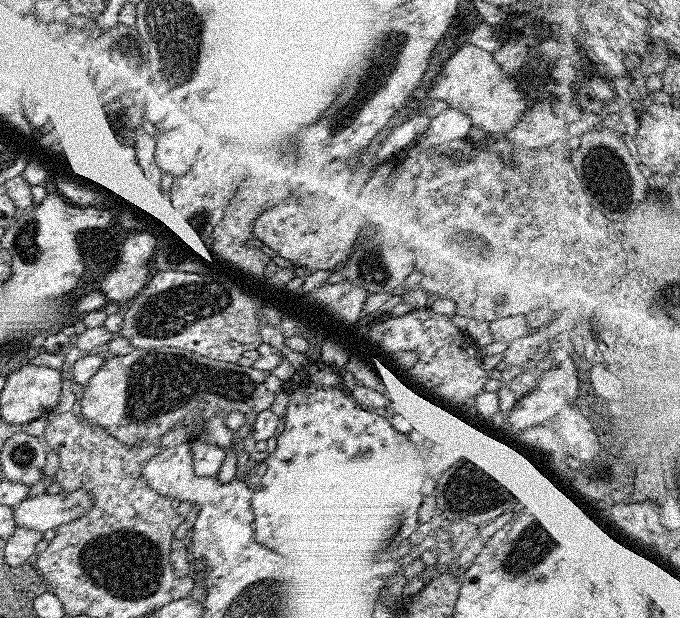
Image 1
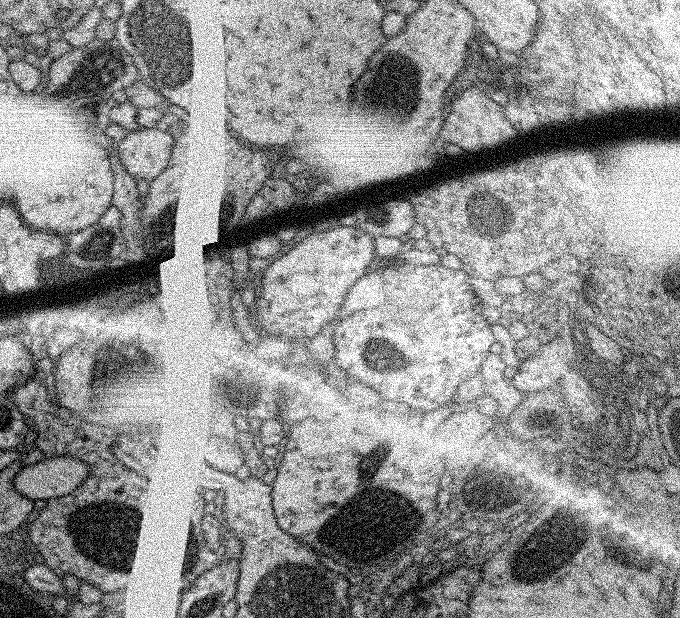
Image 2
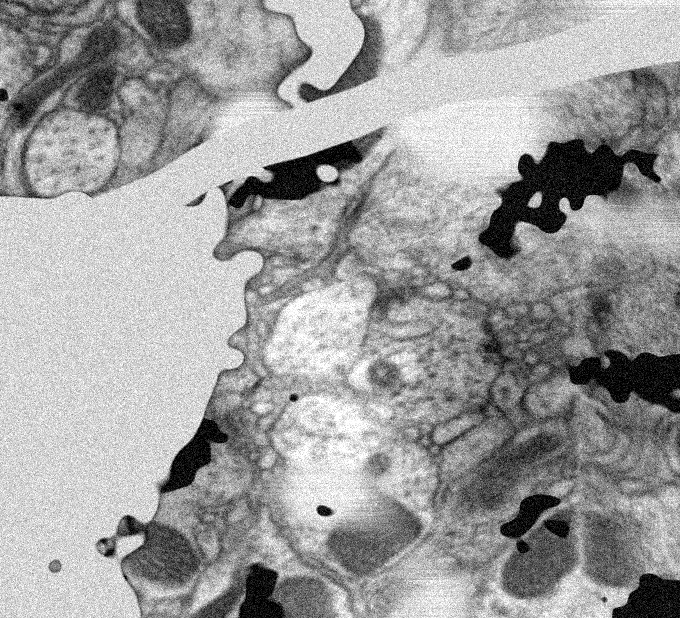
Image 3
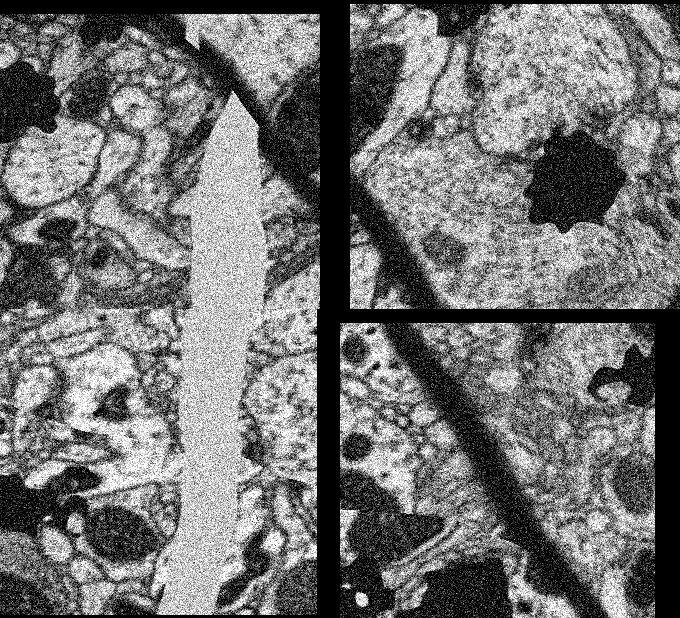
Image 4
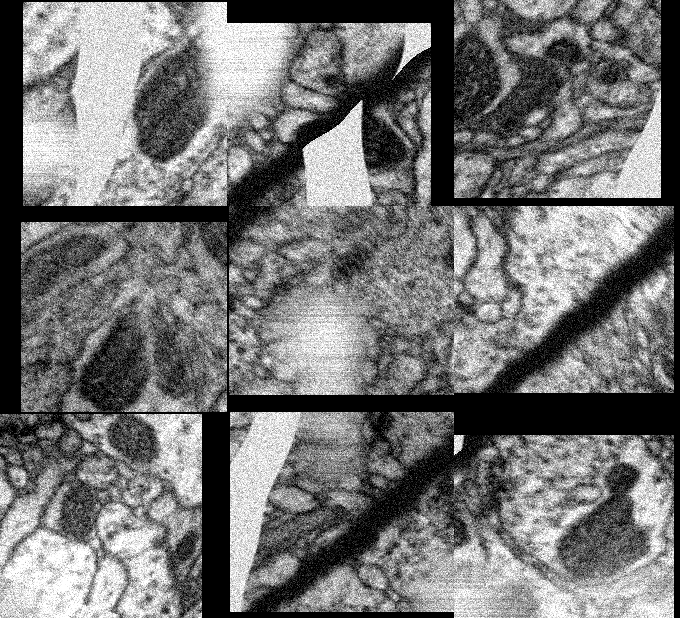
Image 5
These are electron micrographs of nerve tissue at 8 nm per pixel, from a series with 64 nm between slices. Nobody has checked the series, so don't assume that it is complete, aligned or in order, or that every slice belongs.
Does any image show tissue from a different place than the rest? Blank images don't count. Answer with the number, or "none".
none

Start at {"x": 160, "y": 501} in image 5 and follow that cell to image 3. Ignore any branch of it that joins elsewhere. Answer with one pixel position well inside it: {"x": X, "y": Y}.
{"x": 196, "y": 128}

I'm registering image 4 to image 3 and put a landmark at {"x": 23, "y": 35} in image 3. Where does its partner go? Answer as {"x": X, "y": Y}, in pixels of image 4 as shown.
{"x": 11, "y": 46}

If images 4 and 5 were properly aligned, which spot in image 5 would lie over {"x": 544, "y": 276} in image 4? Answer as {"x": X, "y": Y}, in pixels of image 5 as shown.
{"x": 317, "y": 215}

